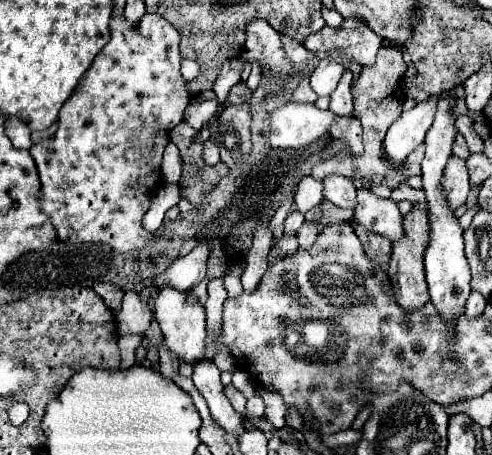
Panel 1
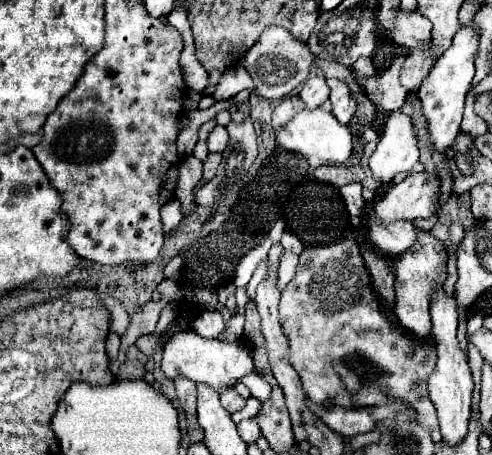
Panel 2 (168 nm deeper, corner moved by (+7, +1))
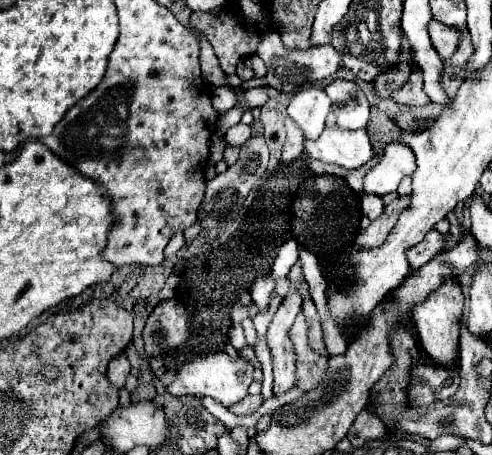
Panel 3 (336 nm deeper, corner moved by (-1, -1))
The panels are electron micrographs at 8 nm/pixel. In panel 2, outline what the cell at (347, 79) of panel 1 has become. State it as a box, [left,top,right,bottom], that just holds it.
[326,78,356,124]

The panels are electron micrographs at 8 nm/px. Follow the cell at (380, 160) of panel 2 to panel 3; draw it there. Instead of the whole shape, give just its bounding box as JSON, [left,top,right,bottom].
[364,142,416,196]

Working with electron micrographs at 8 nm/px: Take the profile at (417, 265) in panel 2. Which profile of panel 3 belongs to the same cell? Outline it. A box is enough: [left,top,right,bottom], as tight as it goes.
[412,278,464,364]

